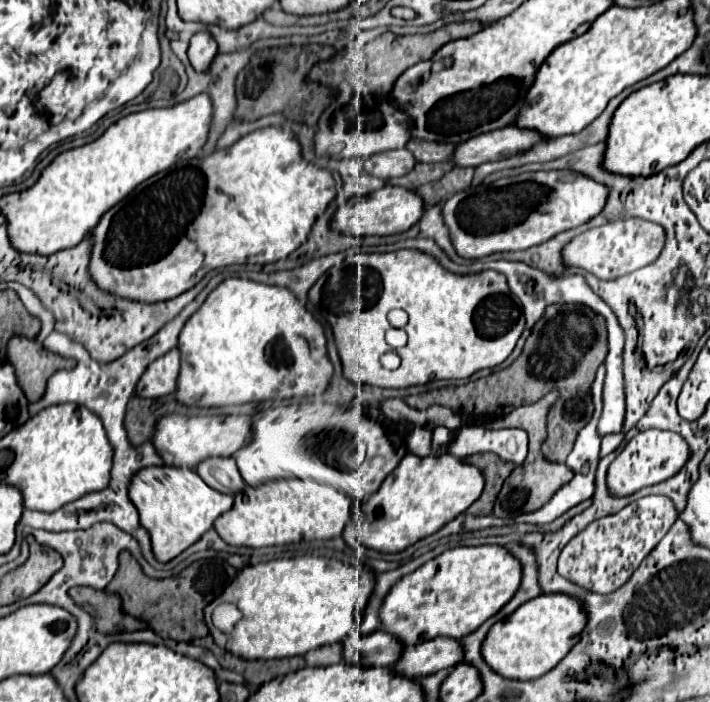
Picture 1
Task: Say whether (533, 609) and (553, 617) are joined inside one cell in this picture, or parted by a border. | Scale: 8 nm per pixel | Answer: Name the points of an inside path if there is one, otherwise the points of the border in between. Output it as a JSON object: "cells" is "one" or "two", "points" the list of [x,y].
{"cells":"one","points":[[545,603]]}

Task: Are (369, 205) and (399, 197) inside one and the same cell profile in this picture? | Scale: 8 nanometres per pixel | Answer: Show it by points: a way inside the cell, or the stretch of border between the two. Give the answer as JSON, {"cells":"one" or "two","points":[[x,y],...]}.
{"cells":"one","points":[[384,203]]}

